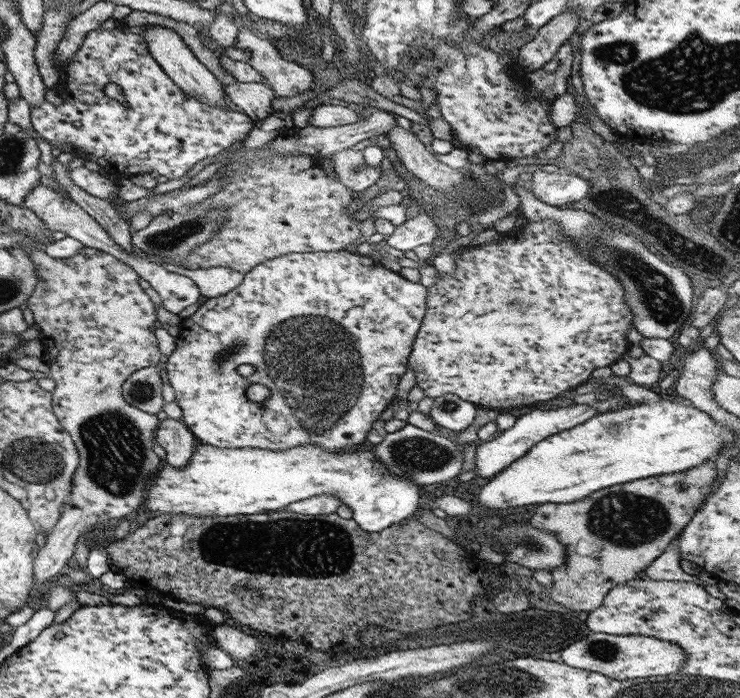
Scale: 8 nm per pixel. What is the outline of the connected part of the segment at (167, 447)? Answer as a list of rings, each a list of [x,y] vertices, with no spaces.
[[[172,418],[160,420],[155,436],[156,443],[165,451],[166,462],[172,464],[172,466],[176,466],[176,468],[182,468],[182,466],[190,460],[190,456],[192,456],[192,452],[194,452],[194,444],[198,441],[194,434],[190,432],[186,423],[182,420]]]

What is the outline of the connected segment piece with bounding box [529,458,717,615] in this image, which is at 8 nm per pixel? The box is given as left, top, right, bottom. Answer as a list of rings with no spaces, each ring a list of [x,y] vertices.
[[[710,458],[704,463],[690,468],[688,470],[684,470],[682,472],[676,472],[672,474],[658,475],[658,476],[650,476],[648,478],[633,480],[632,482],[627,482],[624,484],[616,484],[611,487],[602,488],[599,491],[593,492],[592,495],[588,495],[584,498],[581,498],[577,501],[572,501],[569,503],[546,503],[538,505],[535,510],[535,514],[531,517],[529,523],[534,526],[534,528],[540,528],[540,530],[548,530],[552,536],[556,536],[556,540],[560,540],[560,544],[564,546],[566,561],[564,561],[564,566],[558,565],[558,567],[554,567],[552,570],[552,585],[548,590],[550,598],[554,602],[558,602],[558,604],[562,604],[564,608],[568,608],[568,610],[572,610],[573,615],[577,615],[578,612],[592,612],[595,608],[598,608],[607,592],[610,592],[612,588],[614,588],[617,584],[628,582],[629,580],[636,579],[638,576],[638,572],[642,572],[652,564],[658,556],[661,556],[666,550],[666,547],[676,539],[683,528],[688,525],[694,513],[701,507],[703,502],[705,501],[706,494],[712,490],[714,482],[716,482],[716,462],[714,458]]]

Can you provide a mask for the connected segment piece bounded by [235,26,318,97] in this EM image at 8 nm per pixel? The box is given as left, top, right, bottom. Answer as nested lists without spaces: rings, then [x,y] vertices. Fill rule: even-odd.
[[[240,26],[237,29],[235,47],[250,54],[246,62],[268,80],[272,90],[276,91],[276,97],[297,95],[318,88],[310,71],[281,57],[273,41],[257,37],[248,28]]]

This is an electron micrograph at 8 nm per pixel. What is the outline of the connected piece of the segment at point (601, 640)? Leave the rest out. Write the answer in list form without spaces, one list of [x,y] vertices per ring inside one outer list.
[[[590,632],[586,638],[568,645],[560,653],[562,662],[572,668],[597,672],[614,680],[632,680],[678,673],[682,663],[686,661],[686,652],[680,646],[668,640],[658,640],[640,634],[614,636],[602,632]]]

